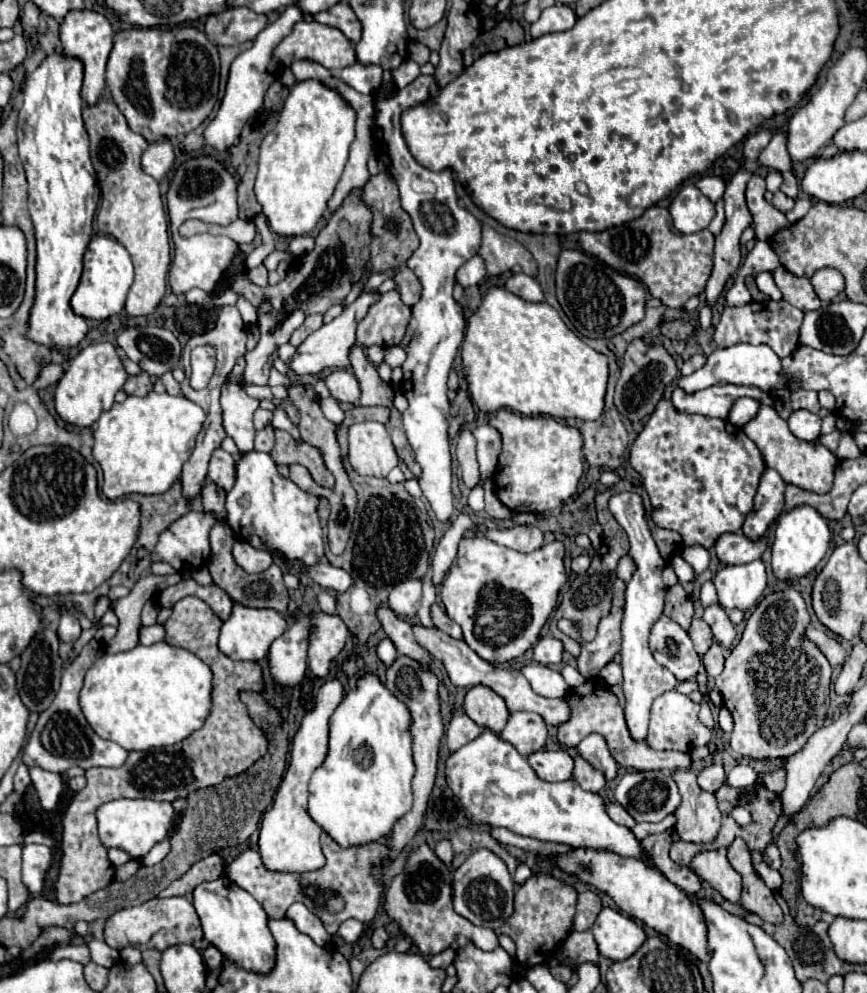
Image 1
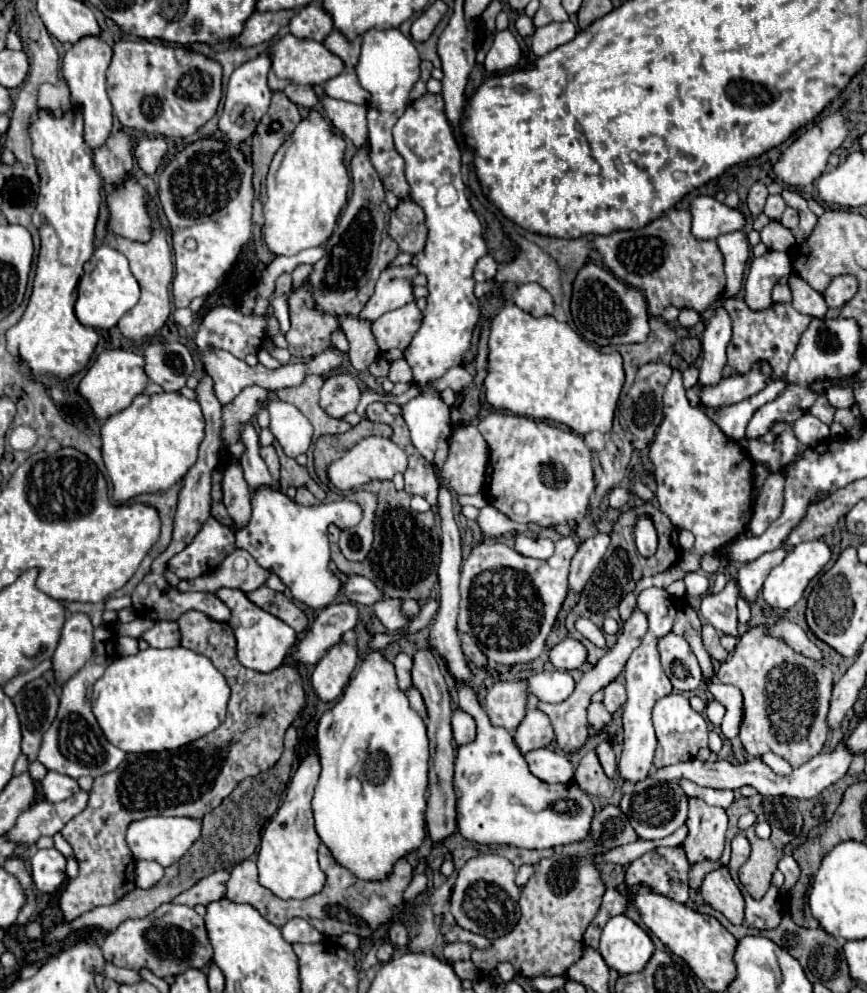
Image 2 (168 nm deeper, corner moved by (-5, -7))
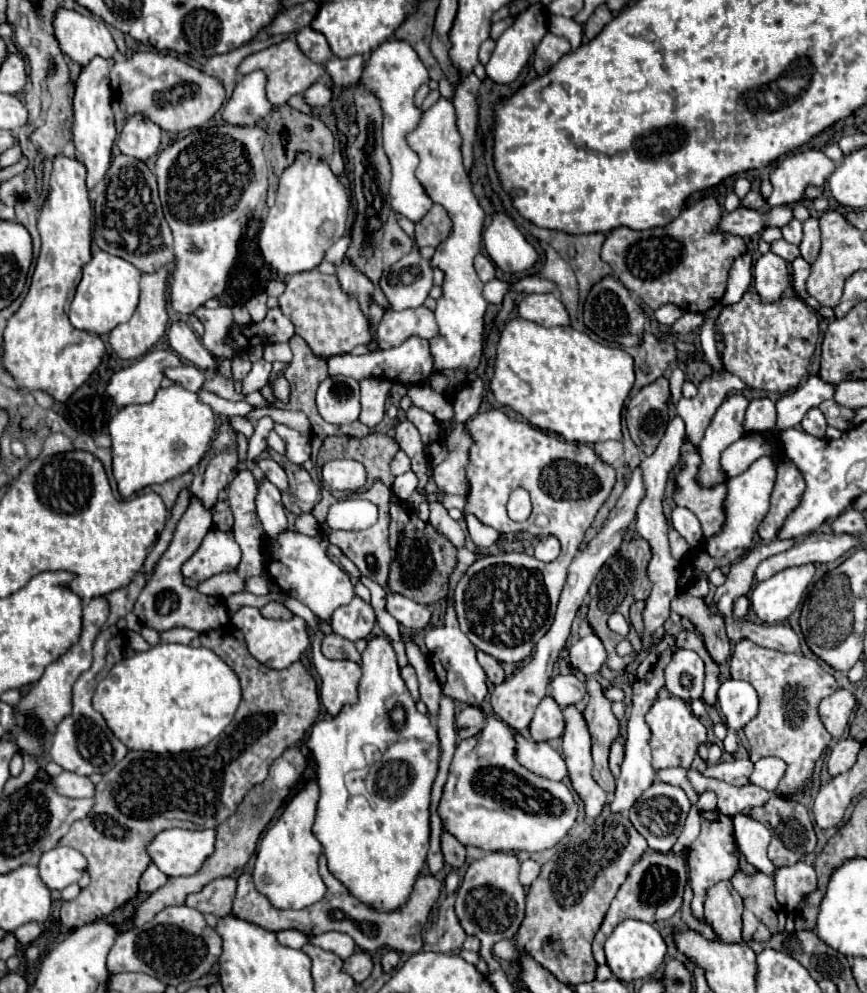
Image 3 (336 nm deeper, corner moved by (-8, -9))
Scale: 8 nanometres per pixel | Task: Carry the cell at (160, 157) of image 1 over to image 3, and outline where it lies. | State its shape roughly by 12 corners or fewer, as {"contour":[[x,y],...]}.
{"contour":[[141,115],[127,119],[117,141],[123,155],[157,155],[161,129]]}

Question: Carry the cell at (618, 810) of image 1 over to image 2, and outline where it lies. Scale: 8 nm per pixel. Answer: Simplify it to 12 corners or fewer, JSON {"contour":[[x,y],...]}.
{"contour":[[614,805],[556,847],[520,897],[522,917],[482,971],[564,975],[606,891],[594,857],[636,841]]}

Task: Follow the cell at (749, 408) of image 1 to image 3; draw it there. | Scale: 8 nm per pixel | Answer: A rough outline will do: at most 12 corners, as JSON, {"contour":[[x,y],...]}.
{"contour":[[809,375],[777,399],[779,437],[801,423],[805,413],[833,399],[835,385]]}

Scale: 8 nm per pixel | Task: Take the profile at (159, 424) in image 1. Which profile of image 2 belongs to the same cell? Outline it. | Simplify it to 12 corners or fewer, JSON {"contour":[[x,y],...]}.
{"contour":[[138,395],[102,425],[118,503],[182,481],[198,401]]}

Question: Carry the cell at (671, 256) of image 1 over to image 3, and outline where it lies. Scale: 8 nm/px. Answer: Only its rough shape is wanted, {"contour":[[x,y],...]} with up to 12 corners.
{"contour":[[707,197],[665,227],[617,227],[601,257],[653,311],[721,301],[741,237]]}

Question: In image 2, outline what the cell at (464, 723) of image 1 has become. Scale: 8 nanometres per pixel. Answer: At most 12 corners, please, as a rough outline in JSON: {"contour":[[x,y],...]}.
{"contour":[[462,709],[452,715],[452,735],[458,745],[476,737],[474,719]]}

